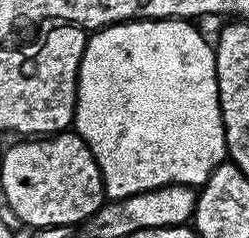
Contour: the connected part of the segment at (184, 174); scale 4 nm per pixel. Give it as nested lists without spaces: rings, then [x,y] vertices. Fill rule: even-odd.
[[[135,18],[132,22],[121,22],[115,26],[106,26],[95,30],[86,39],[84,56],[80,60],[78,73],[78,103],[74,109],[73,129],[88,144],[96,164],[100,168],[102,188],[105,197],[110,200],[136,196],[140,192],[155,190],[161,186],[205,186],[208,176],[221,162],[227,161],[226,133],[224,120],[220,112],[220,96],[216,80],[215,47],[197,30],[193,21],[184,18]]]

